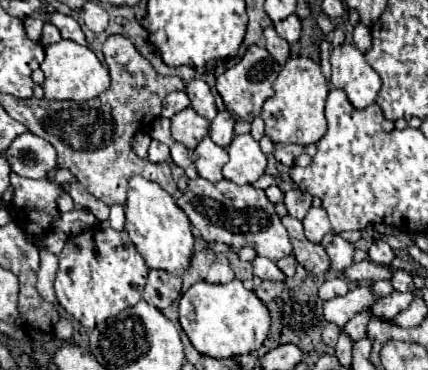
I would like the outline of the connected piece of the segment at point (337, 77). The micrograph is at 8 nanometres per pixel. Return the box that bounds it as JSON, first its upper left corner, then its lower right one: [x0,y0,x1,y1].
[330,45,382,109]

